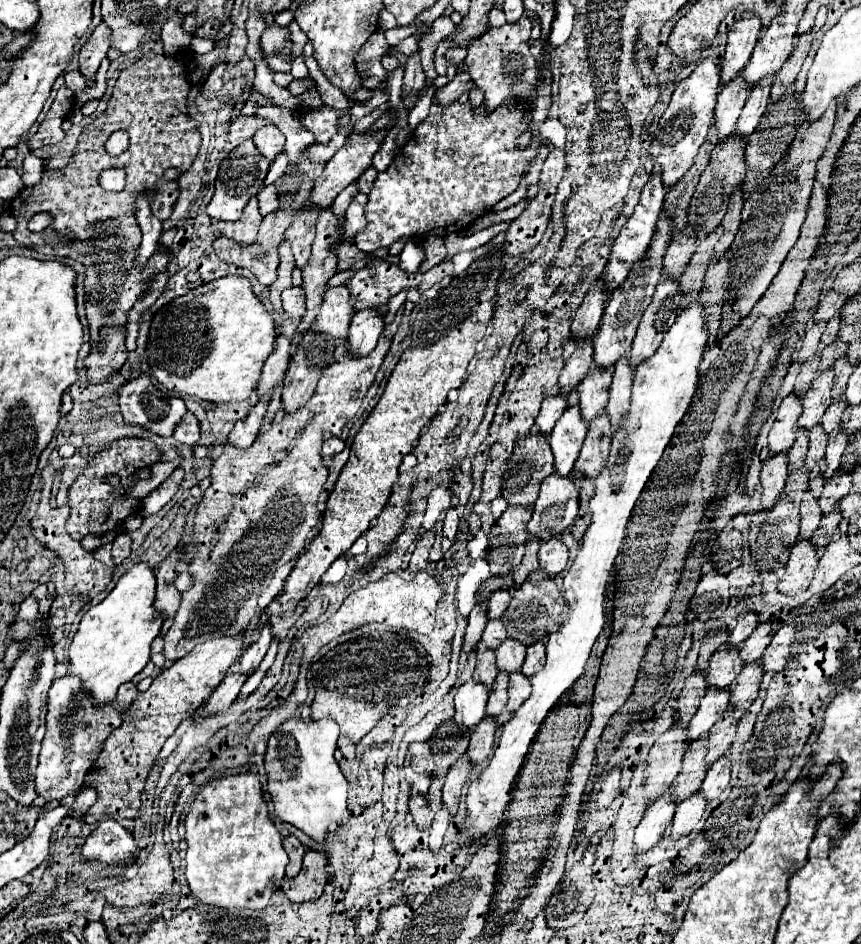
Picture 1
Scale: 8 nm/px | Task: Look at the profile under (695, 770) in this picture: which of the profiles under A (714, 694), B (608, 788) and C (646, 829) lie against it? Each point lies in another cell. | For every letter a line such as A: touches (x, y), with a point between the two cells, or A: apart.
A: touches (700, 735)
B: apart
C: touches (674, 796)

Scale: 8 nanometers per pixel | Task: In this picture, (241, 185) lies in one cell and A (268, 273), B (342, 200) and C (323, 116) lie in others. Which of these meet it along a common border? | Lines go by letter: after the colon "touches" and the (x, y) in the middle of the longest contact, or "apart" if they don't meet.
A: apart
B: apart
C: apart

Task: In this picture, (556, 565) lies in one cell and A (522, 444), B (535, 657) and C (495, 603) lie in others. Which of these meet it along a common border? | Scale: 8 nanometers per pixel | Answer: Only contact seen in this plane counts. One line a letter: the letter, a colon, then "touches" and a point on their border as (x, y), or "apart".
A: apart
B: apart
C: apart

